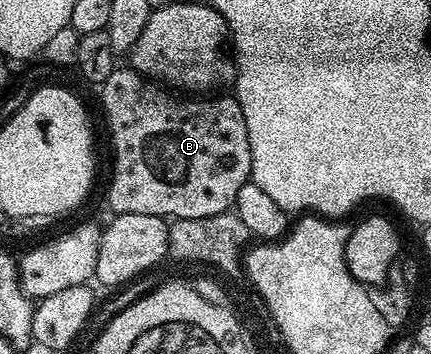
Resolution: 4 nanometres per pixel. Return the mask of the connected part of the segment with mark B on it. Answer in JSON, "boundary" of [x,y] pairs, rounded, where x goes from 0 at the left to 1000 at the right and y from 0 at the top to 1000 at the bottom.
{"boundary":[[[306,186],[265,192],[258,220],[230,240],[230,260],[234,305],[262,381],[262,511],[253,520],[253,576],[265,602],[350,605],[422,621],[490,616],[548,579],[555,537],[580,517],[587,494],[573,345],[548,268],[513,271],[506,282],[432,277],[323,212]]]}

